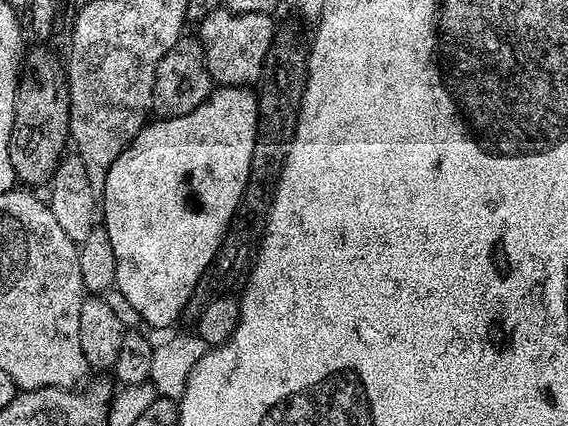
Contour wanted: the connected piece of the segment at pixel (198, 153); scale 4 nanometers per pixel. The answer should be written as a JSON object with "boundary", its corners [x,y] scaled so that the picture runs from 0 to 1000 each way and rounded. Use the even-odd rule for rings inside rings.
{"boundary":[[[382,202],[368,228],[343,258],[320,272],[294,272],[257,289],[254,300],[238,315],[238,324],[220,345],[217,362],[195,380],[195,399],[188,399],[185,432],[174,444],[174,507],[194,559],[195,587],[202,592],[202,676],[217,697],[231,709],[245,746],[269,770],[298,770],[313,749],[320,749],[326,721],[340,697],[350,653],[364,634],[364,624],[379,606],[389,563],[396,556],[400,531],[421,484],[421,465],[435,437],[435,418],[442,399],[442,371],[449,352],[449,315],[452,312],[452,228],[431,202]]]}

